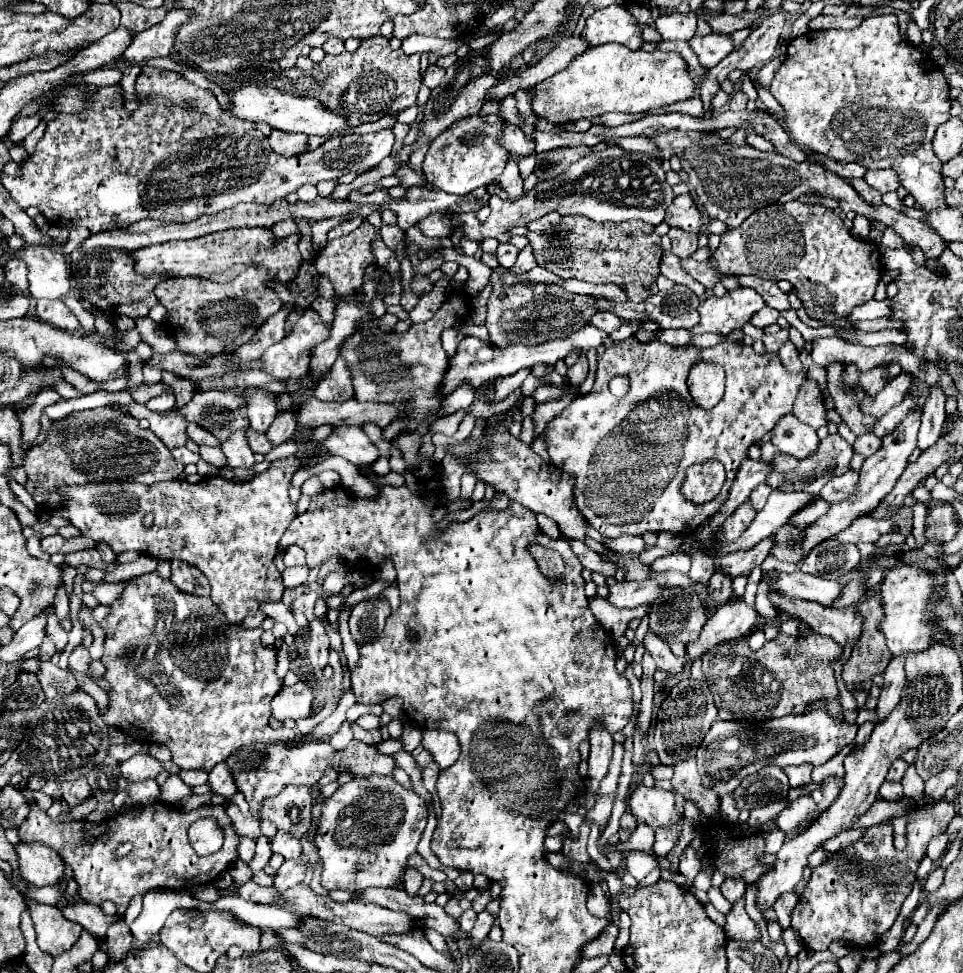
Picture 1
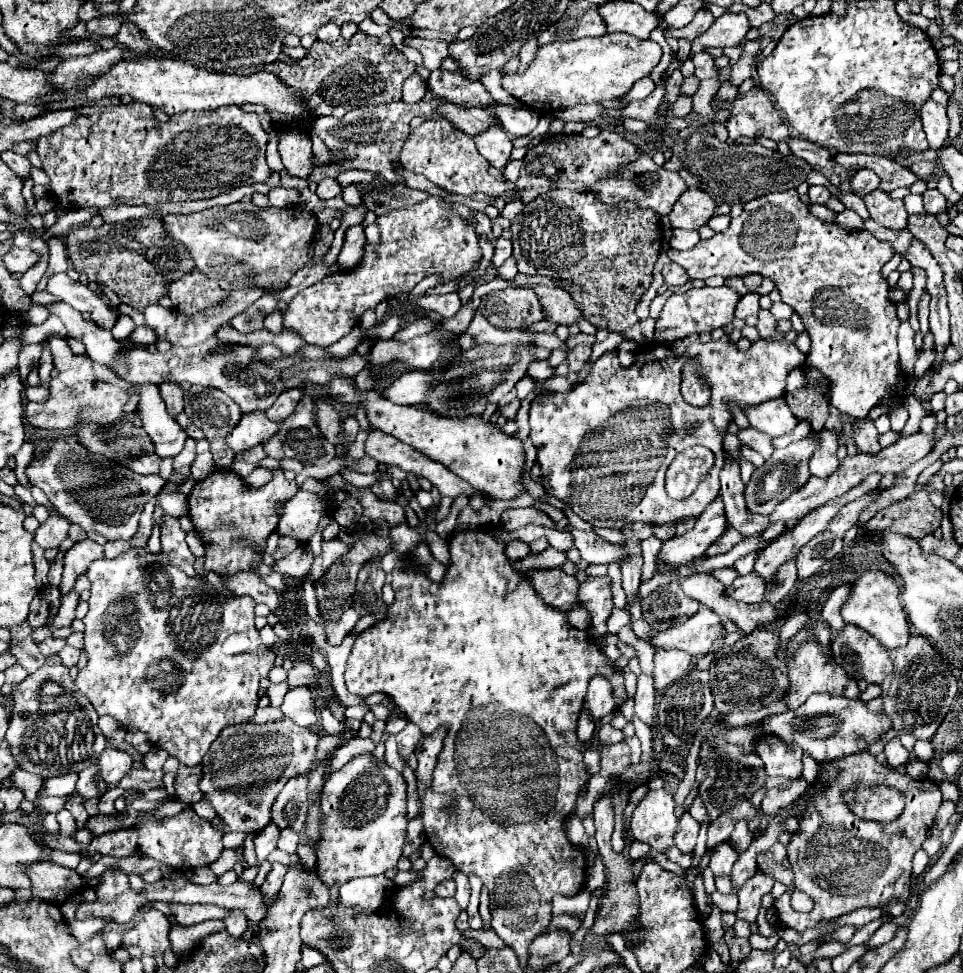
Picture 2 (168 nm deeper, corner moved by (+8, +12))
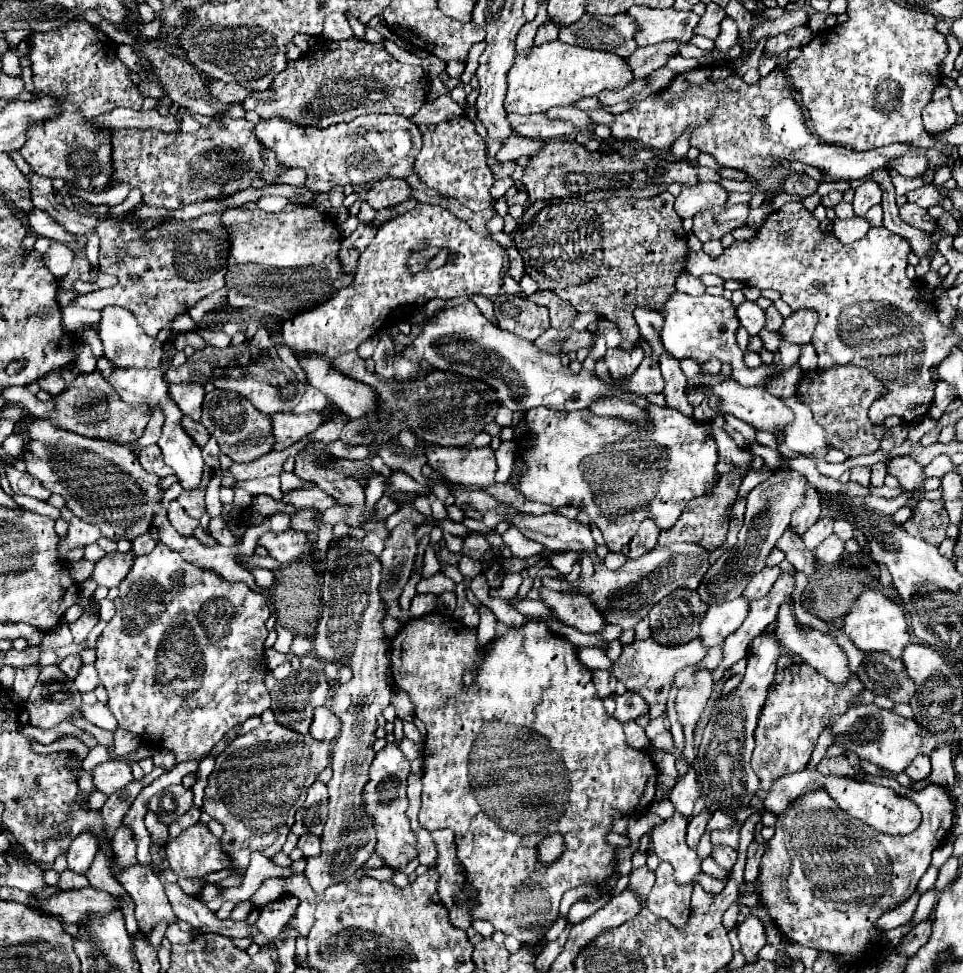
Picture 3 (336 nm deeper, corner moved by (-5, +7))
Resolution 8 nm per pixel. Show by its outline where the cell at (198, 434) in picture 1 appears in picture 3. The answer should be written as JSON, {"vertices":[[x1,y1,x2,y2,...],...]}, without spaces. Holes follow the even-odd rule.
{"vertices":[[183,417,181,419,181,425,185,425,185,429,187,429,187,433,193,437,193,441,199,445,199,447,203,447,207,441,209,441,209,433,207,433,207,429,199,423,199,421,193,421,191,417]]}

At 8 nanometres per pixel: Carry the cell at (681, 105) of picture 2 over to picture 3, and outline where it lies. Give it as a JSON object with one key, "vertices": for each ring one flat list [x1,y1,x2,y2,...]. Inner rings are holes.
{"vertices":[[685,129,685,131,681,133,681,137,673,143,671,153,673,153,675,159,685,159,685,157,687,157,687,151,689,151,689,139,691,139,689,135,691,135,691,131]]}

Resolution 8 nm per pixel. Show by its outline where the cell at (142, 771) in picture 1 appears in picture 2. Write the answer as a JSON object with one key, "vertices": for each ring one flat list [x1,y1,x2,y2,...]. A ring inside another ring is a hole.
{"vertices":[[106,748,100,758,98,758,98,772,100,778,108,784,108,786,116,786,124,774,128,774,128,770,132,768,132,758,126,752,114,750,114,748]]}

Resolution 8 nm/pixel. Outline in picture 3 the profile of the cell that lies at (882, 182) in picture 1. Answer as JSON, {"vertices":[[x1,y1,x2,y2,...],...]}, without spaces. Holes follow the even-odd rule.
{"vertices":[[865,181,855,189,855,199,853,199,853,209,857,217,863,217,873,205,881,203,883,189,875,181]]}

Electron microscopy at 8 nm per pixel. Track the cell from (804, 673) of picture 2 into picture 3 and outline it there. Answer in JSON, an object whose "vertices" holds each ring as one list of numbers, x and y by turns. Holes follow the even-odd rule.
{"vertices":[[793,663,791,667,775,673,775,689,769,693,761,711,755,729,757,747,751,759,755,773,759,773,763,779,761,789,757,791,761,799,771,791,777,779,807,767,809,757,815,751,817,737,823,731,823,719,833,717,835,713,845,713,845,709,855,703,863,689,863,683,855,675,851,675,847,683,835,685,807,663]]}

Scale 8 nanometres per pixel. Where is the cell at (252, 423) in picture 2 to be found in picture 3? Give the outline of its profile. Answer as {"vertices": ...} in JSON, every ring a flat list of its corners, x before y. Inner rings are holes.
{"vertices":[[277,413,271,417,273,425,273,451,285,451,309,433,313,433,323,421,323,413,305,413,305,415,293,415,293,413]]}

